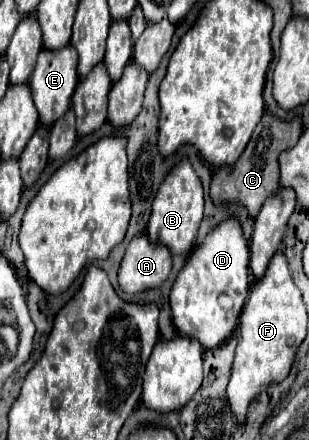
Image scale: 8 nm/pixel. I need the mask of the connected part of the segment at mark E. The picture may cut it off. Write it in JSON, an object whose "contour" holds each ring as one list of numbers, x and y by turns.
{"contour":[[65,46,59,50,41,50,41,56,37,58,37,66,33,70,33,76,29,80,31,92,33,92,33,100,35,106,39,110,39,120,45,126,51,126,57,118,61,118,69,106,71,106,71,96,75,92,75,86,79,82,79,74,77,74,77,52,73,46]]}

